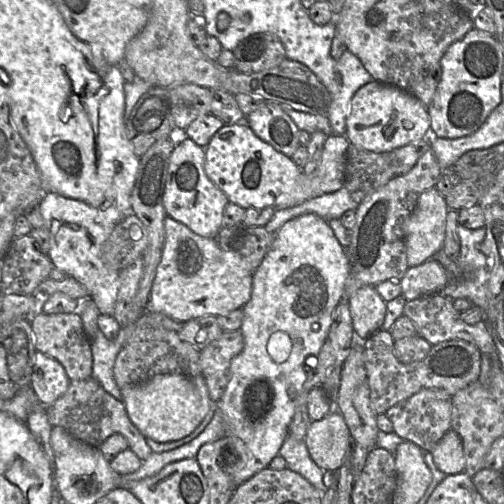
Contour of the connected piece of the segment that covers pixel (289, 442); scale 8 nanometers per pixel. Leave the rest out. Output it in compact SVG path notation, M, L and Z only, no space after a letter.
M288 435L279 450L279 455L285 459L290 470L303 476L320 492L327 490L323 484L324 470L312 460L304 440L297 440Z

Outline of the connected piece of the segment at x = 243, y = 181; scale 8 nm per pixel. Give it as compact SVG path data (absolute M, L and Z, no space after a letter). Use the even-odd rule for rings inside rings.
M246 121L224 124L204 147L204 171L229 202L243 209L290 208L344 186L348 145L349 141L345 135L327 136L317 167L313 172L305 174L291 158L256 136Z

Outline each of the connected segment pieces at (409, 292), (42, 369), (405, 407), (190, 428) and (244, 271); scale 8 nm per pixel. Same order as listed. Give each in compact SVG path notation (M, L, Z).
M435 259L409 267L400 280L401 295L412 300L428 294L441 293L447 283L444 267Z
M36 351L30 386L43 406L49 406L68 389L70 379L54 358Z
M424 388L406 400L390 407L386 416L391 420L394 433L403 440L417 444L423 451L431 451L451 429L452 396L442 388Z
M181 374L156 375L140 384L125 385L121 392L123 403L132 423L145 438L150 438L160 443L180 440L190 435L202 422L212 404L207 384L202 375L195 378Z
M170 216L164 219L165 241L146 311L165 314L180 322L242 309L250 299L252 271L234 248L222 248L215 237L194 233Z

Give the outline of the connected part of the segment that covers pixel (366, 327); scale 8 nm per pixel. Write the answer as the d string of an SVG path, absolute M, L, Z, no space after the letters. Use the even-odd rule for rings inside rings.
M363 285L348 298L357 341L380 330L386 314L386 302L373 286Z

